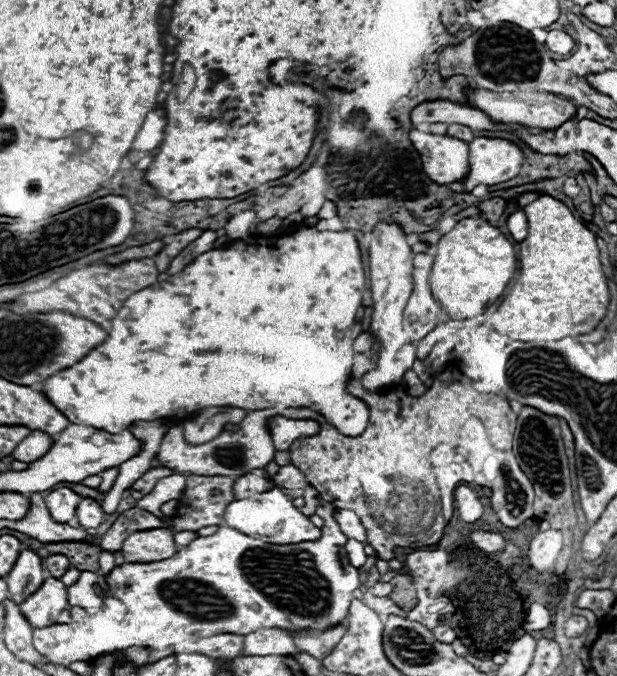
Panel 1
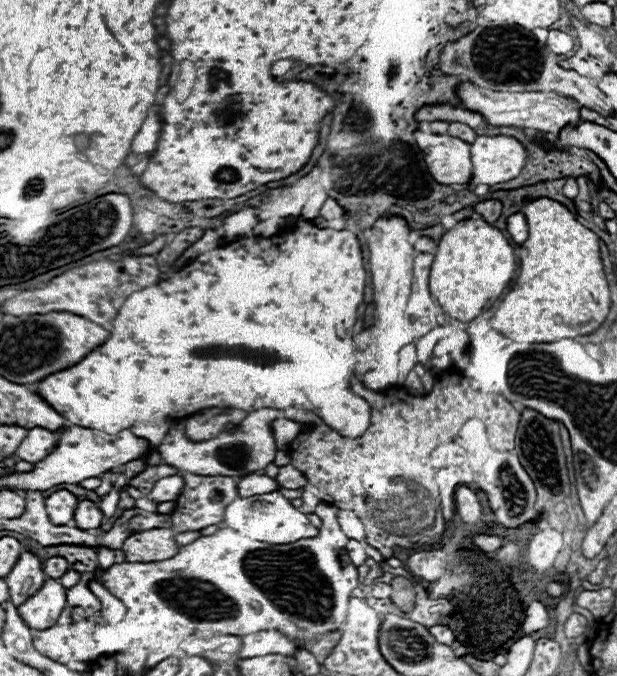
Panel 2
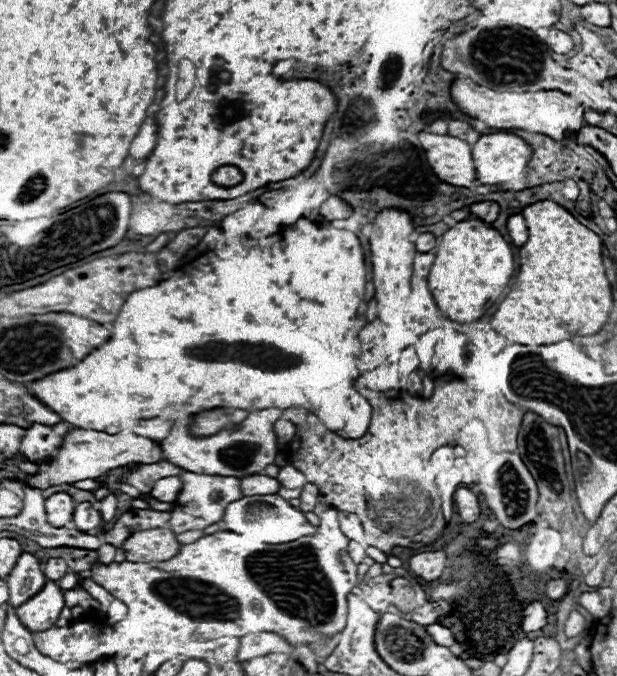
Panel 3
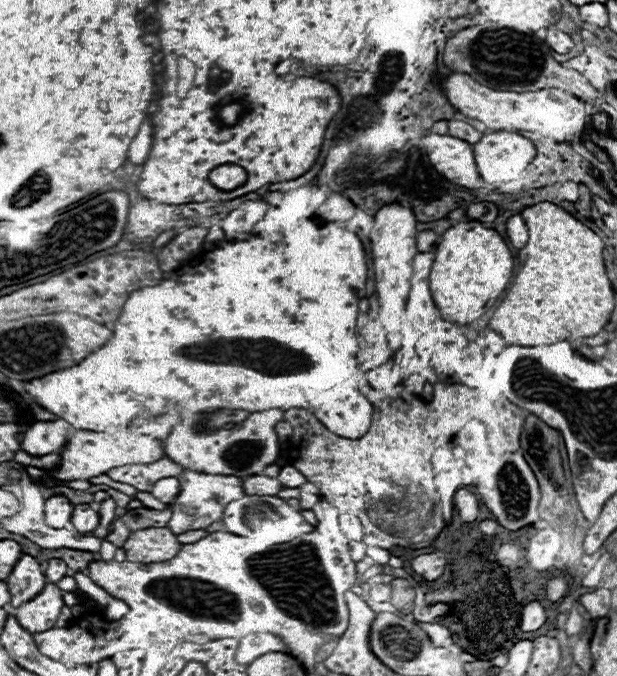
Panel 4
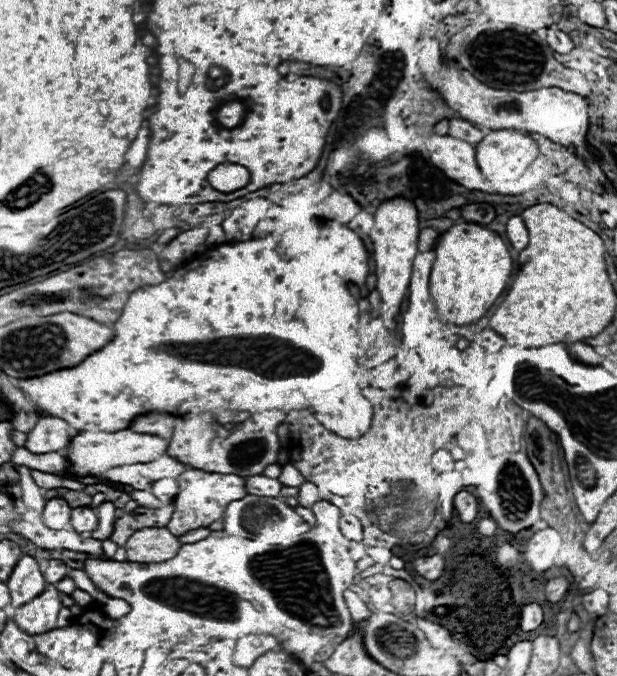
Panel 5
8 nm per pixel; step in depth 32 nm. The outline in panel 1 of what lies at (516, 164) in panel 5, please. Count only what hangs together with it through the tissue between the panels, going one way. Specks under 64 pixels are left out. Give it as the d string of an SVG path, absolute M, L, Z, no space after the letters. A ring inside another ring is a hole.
M474 138L470 142L468 176L460 182L460 192L472 192L478 184L494 186L518 176L524 164L522 150L504 138Z

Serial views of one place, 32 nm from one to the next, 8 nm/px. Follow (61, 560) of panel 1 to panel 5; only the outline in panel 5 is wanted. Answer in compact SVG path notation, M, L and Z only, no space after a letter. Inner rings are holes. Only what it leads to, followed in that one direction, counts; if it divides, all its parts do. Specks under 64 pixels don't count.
M50 560L48 562L48 568L46 568L46 582L50 582L50 584L56 584L56 582L60 582L64 576L68 576L68 568L66 568L66 564L64 562L58 562L58 560Z

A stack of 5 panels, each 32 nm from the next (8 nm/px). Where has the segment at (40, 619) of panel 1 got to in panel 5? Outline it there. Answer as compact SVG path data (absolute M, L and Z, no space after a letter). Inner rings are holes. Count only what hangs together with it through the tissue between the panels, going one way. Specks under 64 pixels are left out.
M48 584L38 598L28 602L26 606L18 606L12 618L18 622L18 626L22 626L22 630L36 636L56 628L60 608L62 608L60 592L56 590L54 584Z

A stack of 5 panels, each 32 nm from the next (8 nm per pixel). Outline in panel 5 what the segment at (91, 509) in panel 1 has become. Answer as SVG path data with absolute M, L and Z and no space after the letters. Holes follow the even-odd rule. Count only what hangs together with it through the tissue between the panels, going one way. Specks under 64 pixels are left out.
M80 506L72 510L70 524L76 532L92 532L98 526L98 516L90 506Z

